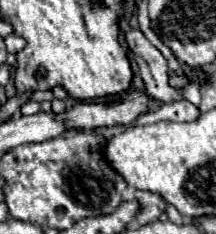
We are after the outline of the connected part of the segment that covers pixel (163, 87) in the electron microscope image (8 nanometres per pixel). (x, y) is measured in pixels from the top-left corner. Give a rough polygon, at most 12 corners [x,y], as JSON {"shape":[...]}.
{"shape":[[130,29],[124,39],[140,67],[146,93],[162,103],[182,99],[168,85],[164,55]]}

